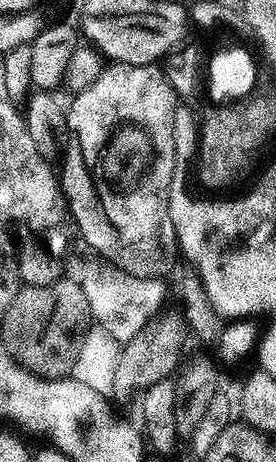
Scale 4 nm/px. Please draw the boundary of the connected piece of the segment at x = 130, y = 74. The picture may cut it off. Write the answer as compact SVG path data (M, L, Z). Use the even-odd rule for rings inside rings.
M118 62L115 64L108 64L105 65L105 68L103 72L100 73L98 76L98 80L94 80L94 84L90 84L90 88L86 88L82 93L75 95L71 99L72 103L67 103L66 106L66 117L70 119L72 127L75 127L76 132L80 134L79 142L86 142L86 146L84 146L84 158L88 158L88 166L92 166L92 172L94 176L110 176L110 172L112 170L112 156L110 154L113 154L117 150L117 142L116 140L120 140L122 143L122 147L125 148L132 156L136 156L138 152L138 146L136 146L136 142L140 140L140 154L150 154L152 152L152 148L150 148L150 144L154 142L156 144L156 156L164 156L162 158L162 162L160 162L160 166L158 166L158 174L156 174L156 178L154 178L154 186L156 186L156 190L160 190L160 194L148 194L150 190L146 190L146 192L140 192L142 196L128 196L128 230L124 230L124 234L120 234L120 242L116 242L116 246L112 246L112 263L111 265L116 266L118 269L120 269L120 273L122 274L128 274L131 276L131 278L164 278L165 276L168 276L168 273L172 270L172 265L175 264L176 258L178 262L178 247L176 245L176 233L174 232L174 224L172 223L172 217L170 216L170 212L168 211L168 193L170 192L170 188L172 187L172 177L174 176L174 168L175 168L175 148L174 148L174 136L168 136L168 138L164 138L164 140L154 140L154 134L152 134L152 128L148 126L148 124L154 124L154 120L152 118L162 118L164 120L164 124L174 124L174 118L170 118L170 116L176 115L176 107L178 105L178 97L174 90L174 88L171 87L171 84L167 82L167 80L164 78L164 71L161 69L159 65L153 64L151 66L131 66L130 64L126 64L125 62ZM121 118L124 122L138 122L140 120L140 128L123 128L120 133L116 133L116 131L113 128L110 128L112 124L116 126L116 120Z

